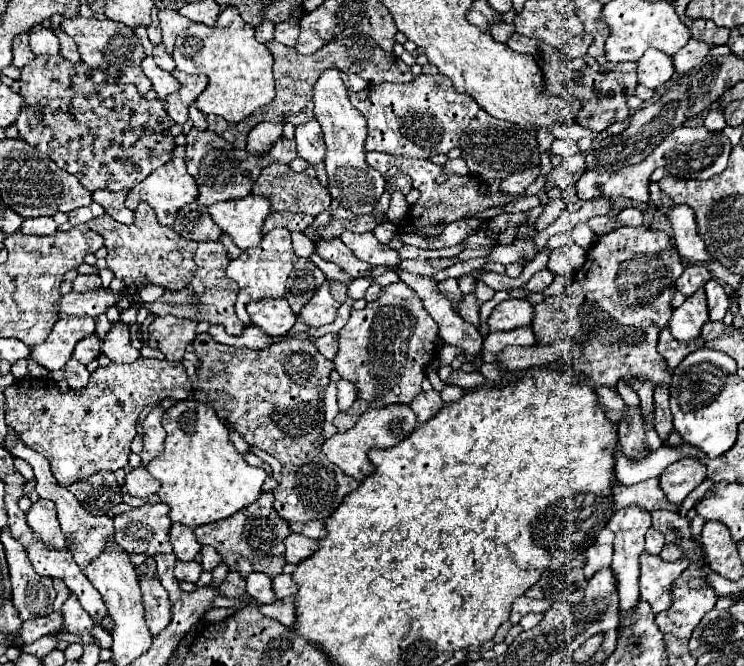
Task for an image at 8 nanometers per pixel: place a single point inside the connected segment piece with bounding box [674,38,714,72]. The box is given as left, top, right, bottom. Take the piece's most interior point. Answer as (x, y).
(694, 52)

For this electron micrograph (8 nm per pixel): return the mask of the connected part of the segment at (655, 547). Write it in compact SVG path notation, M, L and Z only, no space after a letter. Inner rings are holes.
M650 528L648 532L646 532L646 552L648 554L660 554L660 550L664 548L664 536L658 532L658 530L654 530L654 528Z

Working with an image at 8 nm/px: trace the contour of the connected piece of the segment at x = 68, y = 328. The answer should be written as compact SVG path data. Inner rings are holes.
M62 318L42 344L32 346L30 358L48 370L62 370L74 346L90 334L94 334L94 318Z

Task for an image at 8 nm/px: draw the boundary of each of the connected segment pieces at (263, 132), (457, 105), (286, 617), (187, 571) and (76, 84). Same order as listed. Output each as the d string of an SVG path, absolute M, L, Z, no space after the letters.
M260 122L250 134L248 134L248 146L246 150L254 156L264 156L270 152L270 148L276 144L276 140L282 136L282 124L278 122Z
M420 74L408 84L384 82L368 86L350 94L350 102L358 108L368 122L366 150L398 154L408 158L430 158L434 154L448 154L458 146L460 134L476 116L480 106L468 94L458 94L450 78L436 74Z
M282 598L274 604L262 604L260 612L268 618L278 620L284 626L294 626L296 622L296 610L294 610L294 598Z
M194 560L190 562L176 562L176 568L174 568L174 574L176 574L176 580L186 580L186 582L198 582L198 576L202 572L202 566Z
M36 56L30 66L22 68L20 78L20 94L24 98L22 114L16 120L20 130L20 138L30 146L42 150L48 158L52 158L62 170L80 178L82 186L90 192L98 188L106 188L110 192L130 190L142 178L150 176L158 166L166 164L172 158L174 136L170 134L170 118L166 118L162 100L146 100L138 94L136 86L126 86L122 82L114 82L114 78L104 74L104 84L100 86L98 70L90 70L84 62L72 64L66 58L58 56Z

